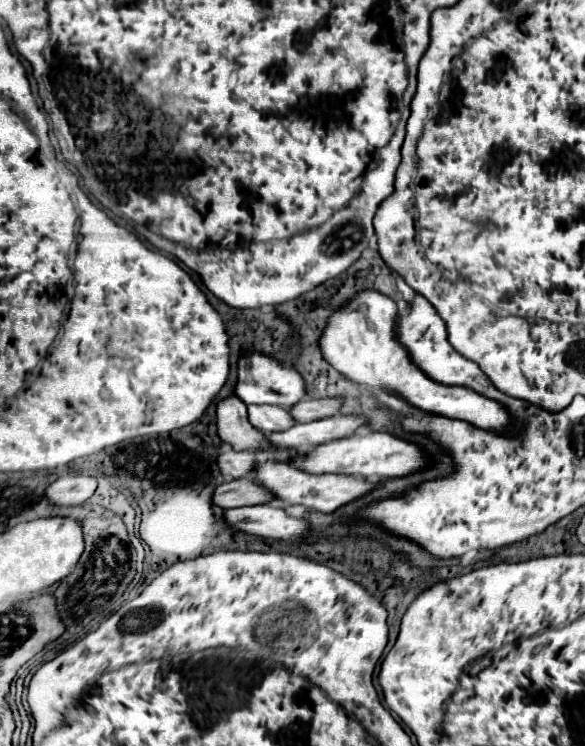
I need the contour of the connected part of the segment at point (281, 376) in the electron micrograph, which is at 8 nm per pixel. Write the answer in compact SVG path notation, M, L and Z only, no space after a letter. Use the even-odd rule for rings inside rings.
M250 351L250 367L246 367L248 359L240 359L238 363L238 383L236 395L246 405L282 405L290 407L304 397L304 381L296 369L288 367L284 361L276 357L268 357L264 351Z

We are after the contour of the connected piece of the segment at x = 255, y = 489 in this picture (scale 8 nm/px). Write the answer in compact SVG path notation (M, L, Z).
M250 477L246 479L234 479L230 483L222 483L216 487L212 503L228 509L228 507L244 507L244 505L258 505L258 503L268 503L272 497L260 489L260 485L254 485Z

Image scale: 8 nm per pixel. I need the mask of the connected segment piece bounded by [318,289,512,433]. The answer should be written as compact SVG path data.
M374 289L358 291L348 303L344 303L340 309L336 309L328 317L326 327L322 329L322 335L318 341L322 357L338 373L342 373L346 379L354 383L362 383L372 389L400 395L414 407L436 413L436 415L462 419L462 421L474 423L480 429L496 429L498 433L508 433L512 419L506 413L506 409L500 407L496 401L482 397L466 387L448 387L448 385L434 383L410 361L408 353L396 341L396 335L394 335L396 315L398 315L396 303L390 297Z

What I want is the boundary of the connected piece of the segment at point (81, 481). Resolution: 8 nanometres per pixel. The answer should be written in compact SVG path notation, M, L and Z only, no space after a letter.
M64 475L46 487L50 505L82 505L96 491L96 479L90 475Z

